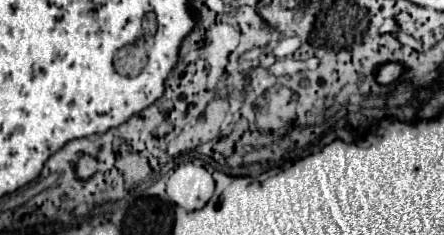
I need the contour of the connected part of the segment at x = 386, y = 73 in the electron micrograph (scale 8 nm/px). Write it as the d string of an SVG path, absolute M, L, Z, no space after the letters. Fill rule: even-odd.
M385 62L385 64L381 64L377 68L375 80L377 80L377 84L387 86L387 84L393 84L403 72L405 72L405 66L403 64L399 64L399 62Z

